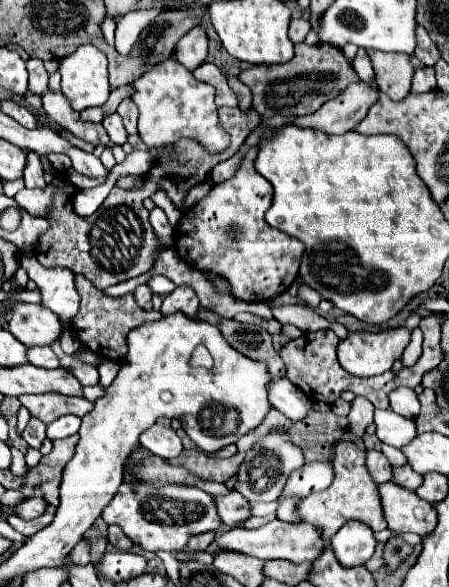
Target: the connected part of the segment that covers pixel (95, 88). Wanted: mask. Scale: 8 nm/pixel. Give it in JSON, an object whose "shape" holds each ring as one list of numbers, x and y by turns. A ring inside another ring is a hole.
{"shape":[[80,46,60,62,62,92,76,112,104,104,110,94,108,60,94,46]]}

